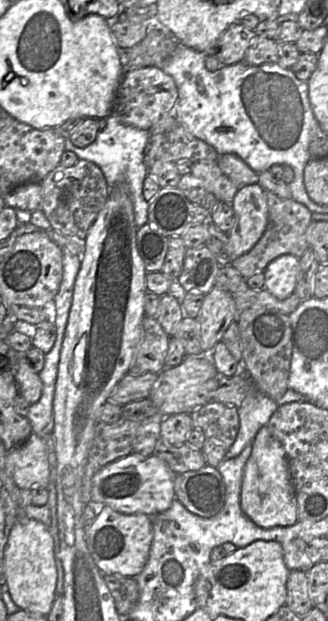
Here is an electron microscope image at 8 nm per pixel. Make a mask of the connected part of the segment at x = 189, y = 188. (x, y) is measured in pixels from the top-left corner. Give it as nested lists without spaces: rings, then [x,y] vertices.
[[[199,160],[193,163],[191,171],[182,175],[177,187],[193,203],[201,204],[208,193],[212,193],[219,201],[233,202],[234,196],[240,187],[237,187],[218,166],[216,160]]]

